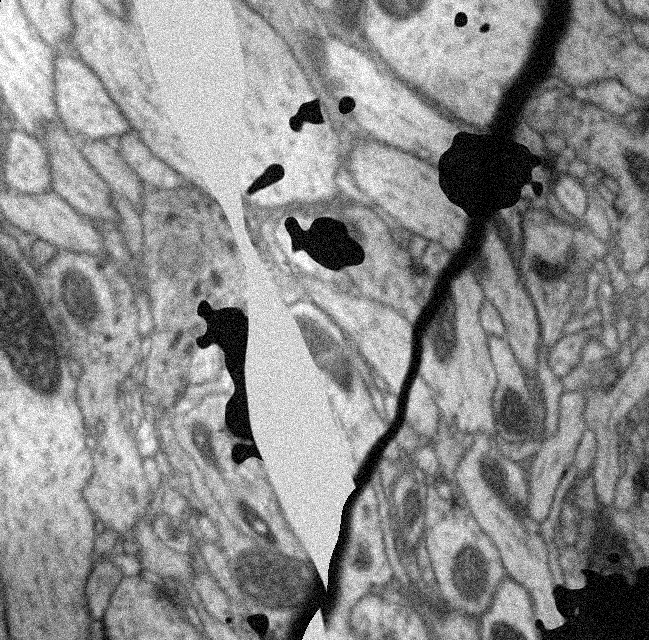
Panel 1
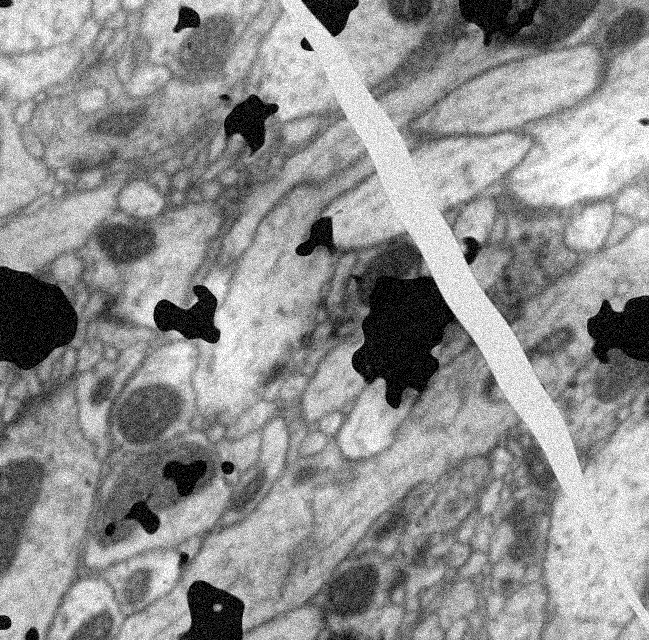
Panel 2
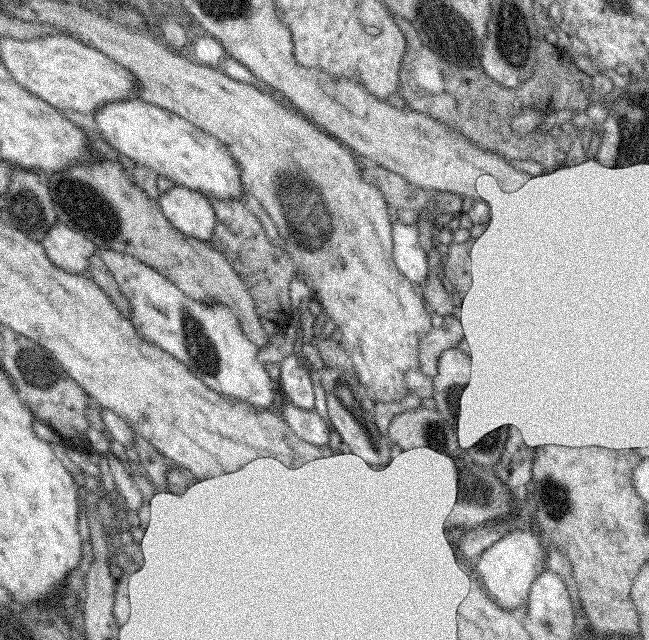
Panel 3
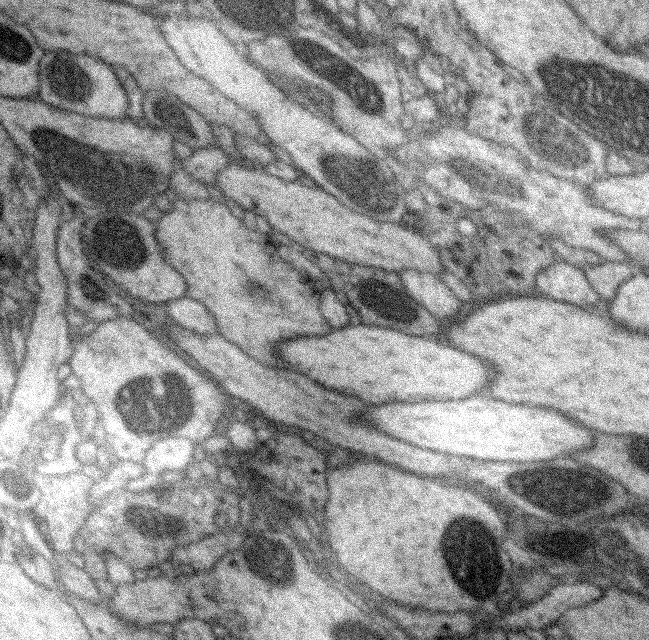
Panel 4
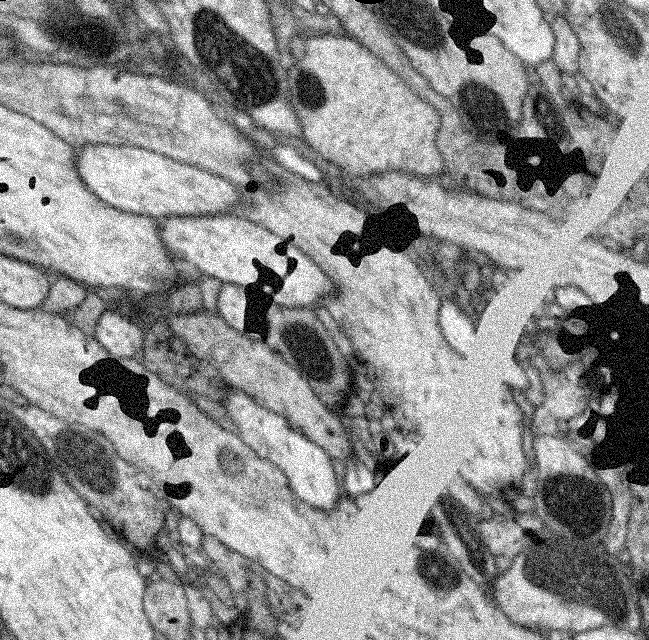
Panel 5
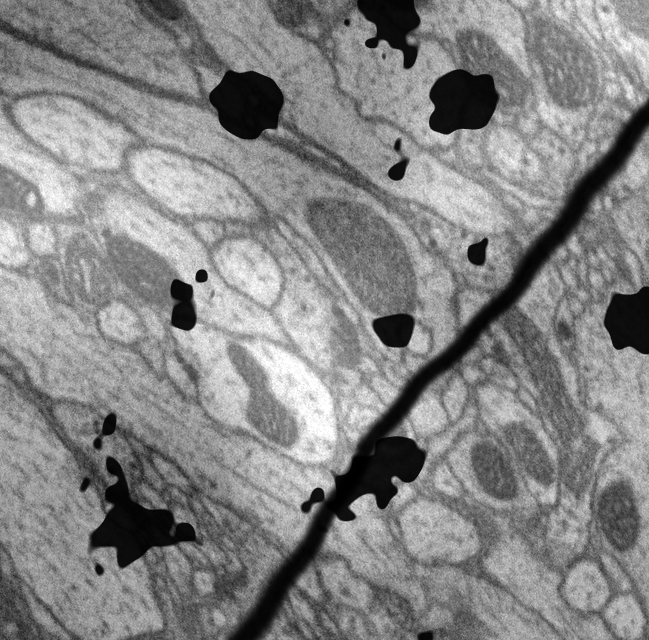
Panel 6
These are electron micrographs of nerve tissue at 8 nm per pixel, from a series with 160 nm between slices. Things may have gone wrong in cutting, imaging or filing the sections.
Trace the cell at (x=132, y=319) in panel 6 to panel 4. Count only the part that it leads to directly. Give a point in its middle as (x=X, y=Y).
(x=562, y=282)

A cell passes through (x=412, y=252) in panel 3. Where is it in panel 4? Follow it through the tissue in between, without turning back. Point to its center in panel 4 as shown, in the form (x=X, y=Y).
(x=193, y=316)

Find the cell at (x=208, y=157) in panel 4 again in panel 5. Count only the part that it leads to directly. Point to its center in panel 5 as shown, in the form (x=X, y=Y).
(x=508, y=535)

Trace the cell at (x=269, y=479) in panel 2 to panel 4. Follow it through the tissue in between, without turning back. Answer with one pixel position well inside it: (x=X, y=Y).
(x=162, y=109)

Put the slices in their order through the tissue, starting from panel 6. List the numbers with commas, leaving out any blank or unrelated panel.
6, 3, 5, 2, 4, 1

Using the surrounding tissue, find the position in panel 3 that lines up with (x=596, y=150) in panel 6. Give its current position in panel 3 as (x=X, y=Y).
(x=531, y=98)

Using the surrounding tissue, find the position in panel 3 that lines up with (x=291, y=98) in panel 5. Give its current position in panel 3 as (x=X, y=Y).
(x=258, y=16)

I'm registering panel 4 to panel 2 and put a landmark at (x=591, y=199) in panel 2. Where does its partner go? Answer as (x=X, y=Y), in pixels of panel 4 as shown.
(x=578, y=307)

